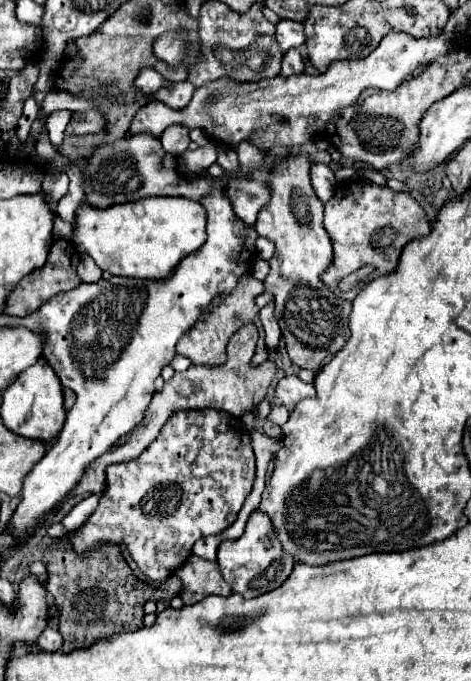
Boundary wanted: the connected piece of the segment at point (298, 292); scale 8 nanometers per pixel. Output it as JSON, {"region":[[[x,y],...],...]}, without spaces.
{"region":[[[289,153],[283,163],[277,163],[271,169],[271,177],[267,181],[267,187],[271,191],[269,203],[259,211],[255,231],[259,237],[265,237],[275,243],[275,253],[269,259],[269,273],[265,277],[265,291],[269,291],[275,297],[275,319],[281,327],[287,353],[295,365],[301,369],[315,371],[323,361],[331,359],[343,345],[349,333],[349,313],[351,303],[345,299],[339,299],[331,289],[327,289],[325,283],[321,283],[319,275],[331,265],[333,259],[333,247],[327,231],[323,229],[323,203],[315,195],[311,181],[309,181],[309,167],[311,159],[309,153]]]}

